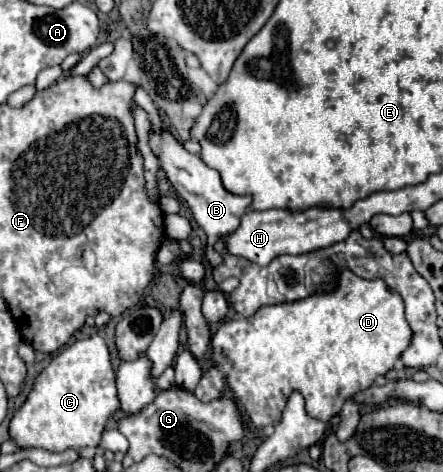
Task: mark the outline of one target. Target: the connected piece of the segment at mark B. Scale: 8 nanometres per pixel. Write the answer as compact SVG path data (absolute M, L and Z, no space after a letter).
M150 132L150 148L158 156L176 194L186 200L190 210L194 210L196 224L206 232L206 258L208 263L215 268L222 263L221 255L213 248L215 242L220 236L230 234L240 226L240 218L250 208L252 198L250 196L236 196L236 194L230 194L228 190L224 190L220 174L214 168L206 166L196 154L186 152L184 146L170 132L162 132L162 134Z

